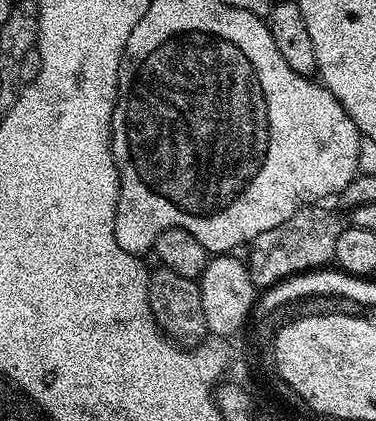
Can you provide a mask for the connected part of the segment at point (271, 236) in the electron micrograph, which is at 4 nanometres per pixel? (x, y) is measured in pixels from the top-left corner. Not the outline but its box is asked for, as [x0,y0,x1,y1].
[246,205,342,289]

